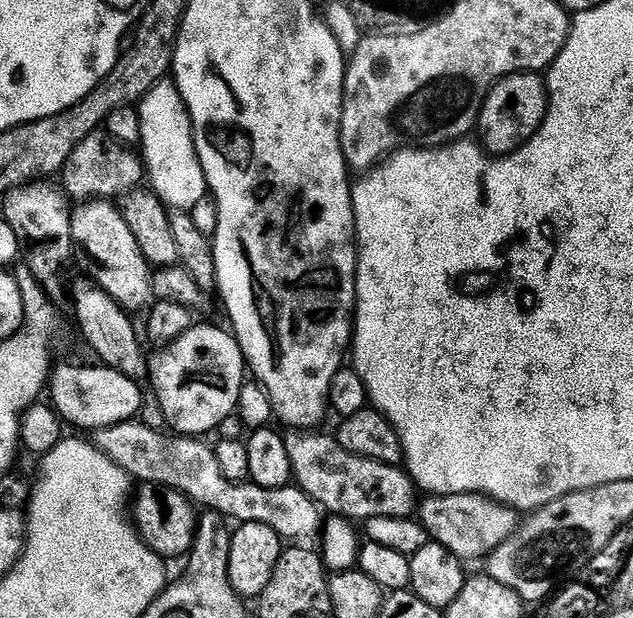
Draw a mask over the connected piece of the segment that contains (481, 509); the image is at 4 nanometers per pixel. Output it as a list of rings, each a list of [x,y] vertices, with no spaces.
[[[432,495],[436,503],[428,507],[428,524],[424,527],[435,542],[450,549],[461,561],[490,556],[508,540],[522,523],[515,507],[490,499],[487,495]]]

